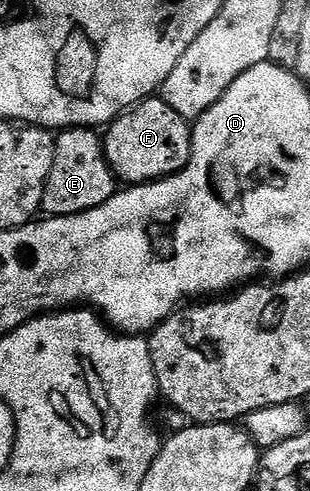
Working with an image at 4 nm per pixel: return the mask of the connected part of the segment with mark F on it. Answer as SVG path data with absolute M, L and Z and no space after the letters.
M154 95L145 101L125 110L120 117L104 130L105 158L111 171L117 176L118 182L130 185L146 185L149 181L160 181L162 177L170 177L187 167L189 156L193 153L193 130L190 122L186 121L179 111L174 111L160 96Z

